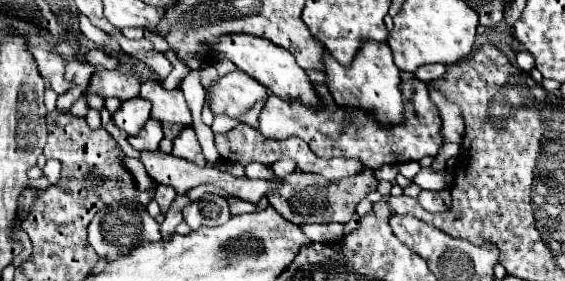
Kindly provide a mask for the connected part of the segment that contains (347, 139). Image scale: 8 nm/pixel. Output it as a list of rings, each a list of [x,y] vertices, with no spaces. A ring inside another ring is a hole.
[[[412,79],[400,83],[400,91],[404,93],[404,125],[392,125],[392,129],[380,129],[380,125],[376,125],[372,117],[364,117],[360,109],[340,109],[340,105],[332,101],[328,87],[316,85],[316,93],[322,99],[320,109],[308,109],[308,105],[300,105],[300,101],[280,101],[280,97],[270,97],[260,113],[260,133],[268,139],[300,137],[322,159],[360,159],[370,169],[404,161],[420,161],[422,157],[436,157],[444,137],[440,133],[442,119],[438,107],[430,99],[428,85]]]

